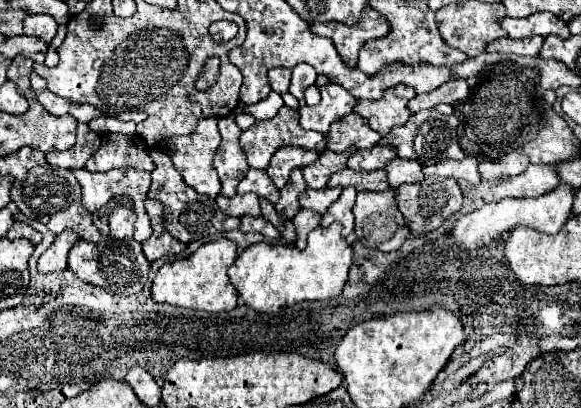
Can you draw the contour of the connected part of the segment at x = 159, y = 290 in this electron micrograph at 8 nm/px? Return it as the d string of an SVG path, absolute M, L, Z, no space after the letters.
M218 239L204 243L186 259L178 259L162 265L152 283L152 299L158 303L200 309L210 313L232 311L236 307L238 295L236 289L230 285L226 271L236 259L236 249L238 249L236 243L232 243L230 239Z

